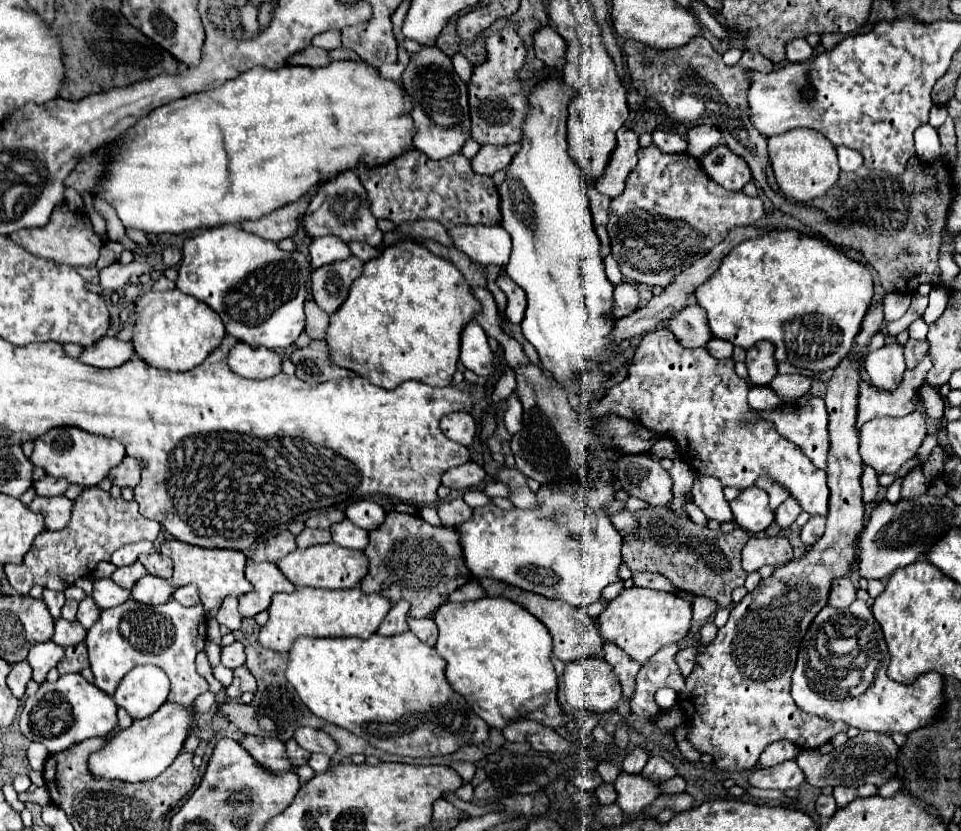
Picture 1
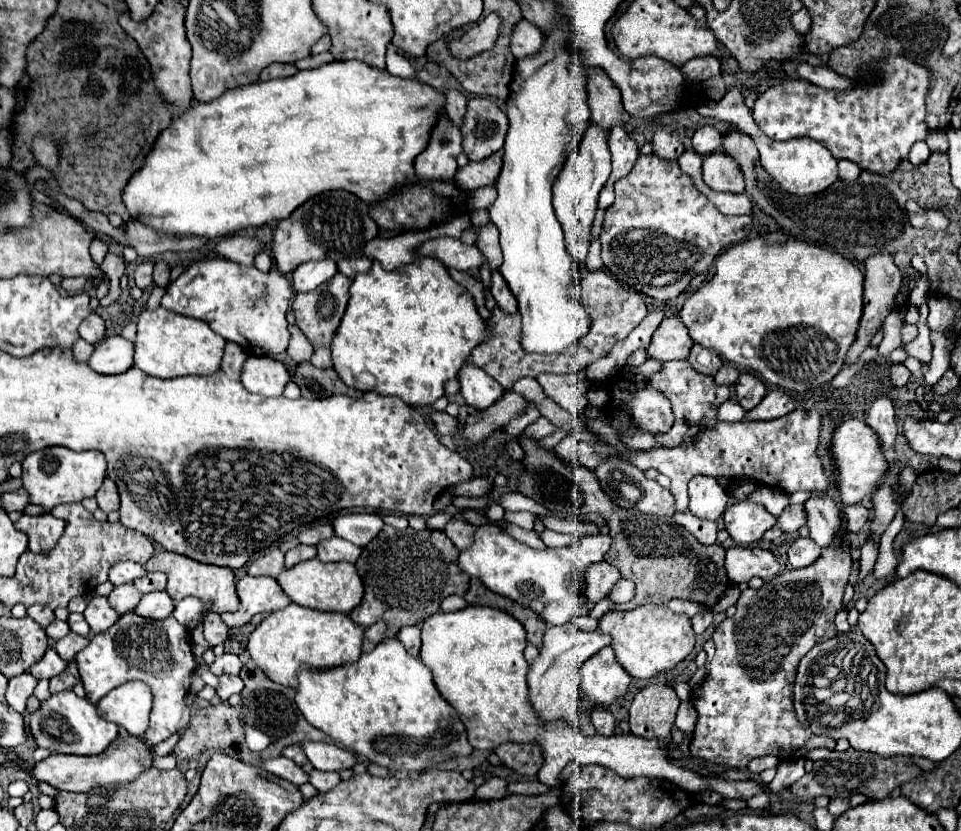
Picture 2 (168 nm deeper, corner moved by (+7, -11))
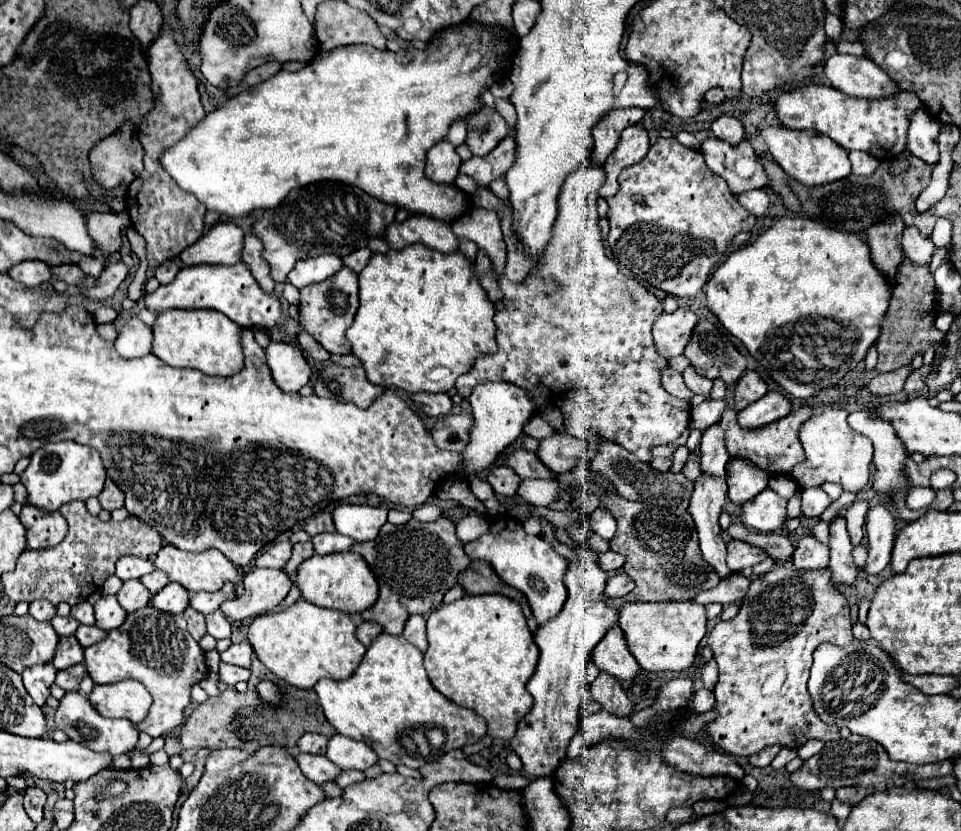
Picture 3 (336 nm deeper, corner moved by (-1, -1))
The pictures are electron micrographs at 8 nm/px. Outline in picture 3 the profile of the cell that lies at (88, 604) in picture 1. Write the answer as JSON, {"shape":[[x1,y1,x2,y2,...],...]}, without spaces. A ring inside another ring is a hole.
{"shape":[[77,603,71,609,71,617,77,619,83,625,95,625,95,615,93,615,93,607,91,603]]}

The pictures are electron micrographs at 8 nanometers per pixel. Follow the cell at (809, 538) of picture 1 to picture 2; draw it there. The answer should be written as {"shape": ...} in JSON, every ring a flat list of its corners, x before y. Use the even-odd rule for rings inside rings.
{"shape":[[799,537,789,549,787,549,787,557,793,569,801,569,801,567,809,567,813,565,821,555,821,549,817,549,817,545,813,545,813,539,803,539]]}

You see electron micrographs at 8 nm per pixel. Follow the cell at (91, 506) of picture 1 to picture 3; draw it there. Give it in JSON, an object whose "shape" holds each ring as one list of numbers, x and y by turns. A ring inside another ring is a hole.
{"shape":[[81,501,65,503,59,513,69,523,67,537,59,545,49,549,25,549,17,559,15,571,1,575,5,595,11,601,31,603,35,599,47,599,53,605,59,605,61,601,77,605,79,601,85,601,91,593,101,589,105,579,115,573,115,561,119,557,135,555,147,559,163,545,161,535,133,515,129,515,125,521,109,519,105,523,99,517,91,515]]}

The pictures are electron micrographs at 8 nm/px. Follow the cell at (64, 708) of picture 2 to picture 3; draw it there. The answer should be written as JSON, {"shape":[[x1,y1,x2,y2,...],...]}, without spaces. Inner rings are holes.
{"shape":[[67,691,65,697,59,701,59,707,55,709,55,727,65,731,71,741,77,741,85,747,91,747,93,751,109,751,111,755,121,755,125,751,131,751,137,745,137,729,129,719,107,719,93,709,89,699,81,695,79,691]]}

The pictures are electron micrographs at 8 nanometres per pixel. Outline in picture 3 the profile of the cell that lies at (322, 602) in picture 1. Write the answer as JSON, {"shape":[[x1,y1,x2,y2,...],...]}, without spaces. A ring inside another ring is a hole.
{"shape":[[299,599,283,611,259,615,249,627,249,643,259,661,279,679,299,689,311,689,321,677,345,679,349,677,365,655,365,647,357,639,357,623,349,613,337,609,317,607]]}

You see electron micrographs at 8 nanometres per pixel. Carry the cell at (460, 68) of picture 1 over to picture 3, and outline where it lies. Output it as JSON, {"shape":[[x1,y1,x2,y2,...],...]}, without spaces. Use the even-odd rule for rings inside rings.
{"shape":[[457,119,447,133,447,141,451,141,455,147,459,147,461,143,465,143,465,137,467,137,467,121]]}

